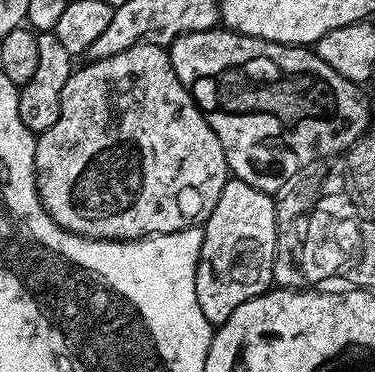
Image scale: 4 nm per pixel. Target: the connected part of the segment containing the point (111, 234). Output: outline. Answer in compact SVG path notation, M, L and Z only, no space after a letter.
M134 45L129 47L129 51L109 55L109 59L87 61L83 66L80 64L61 91L60 118L53 127L38 134L35 143L35 186L45 211L70 233L101 241L137 241L141 237L155 237L158 233L181 231L192 228L196 223L206 222L213 207L217 207L217 199L221 199L221 191L228 179L225 151L190 92L183 86L181 79L177 79L170 52L161 45Z

